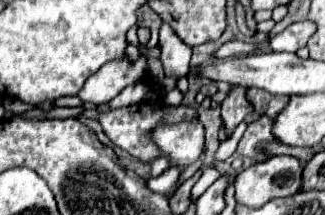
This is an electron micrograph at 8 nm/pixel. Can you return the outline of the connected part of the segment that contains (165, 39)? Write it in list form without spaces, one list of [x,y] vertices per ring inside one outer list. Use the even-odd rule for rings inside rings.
[[[161,24],[159,28],[159,48],[161,48],[161,62],[165,68],[165,76],[185,76],[189,72],[191,48],[177,38],[169,24]]]

